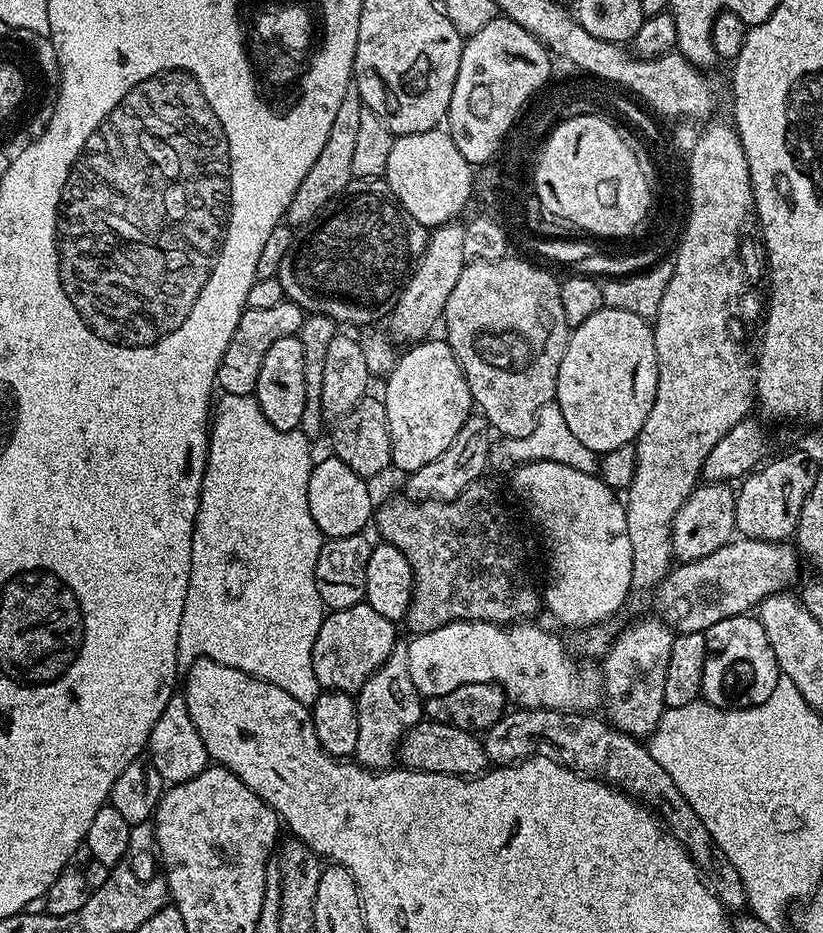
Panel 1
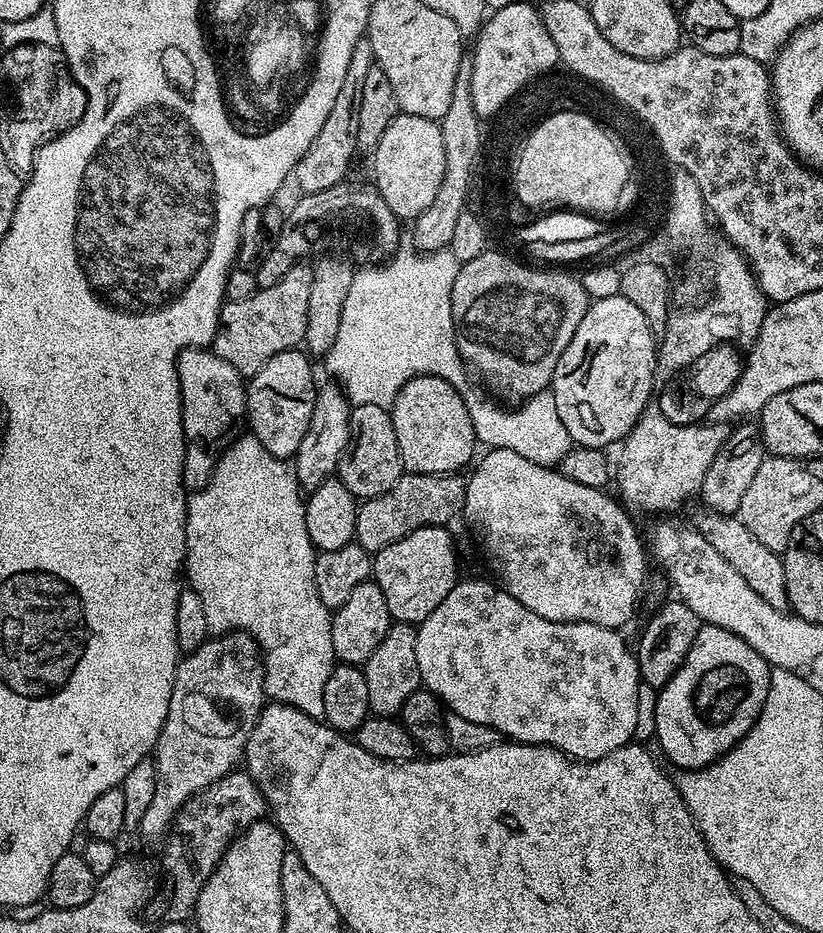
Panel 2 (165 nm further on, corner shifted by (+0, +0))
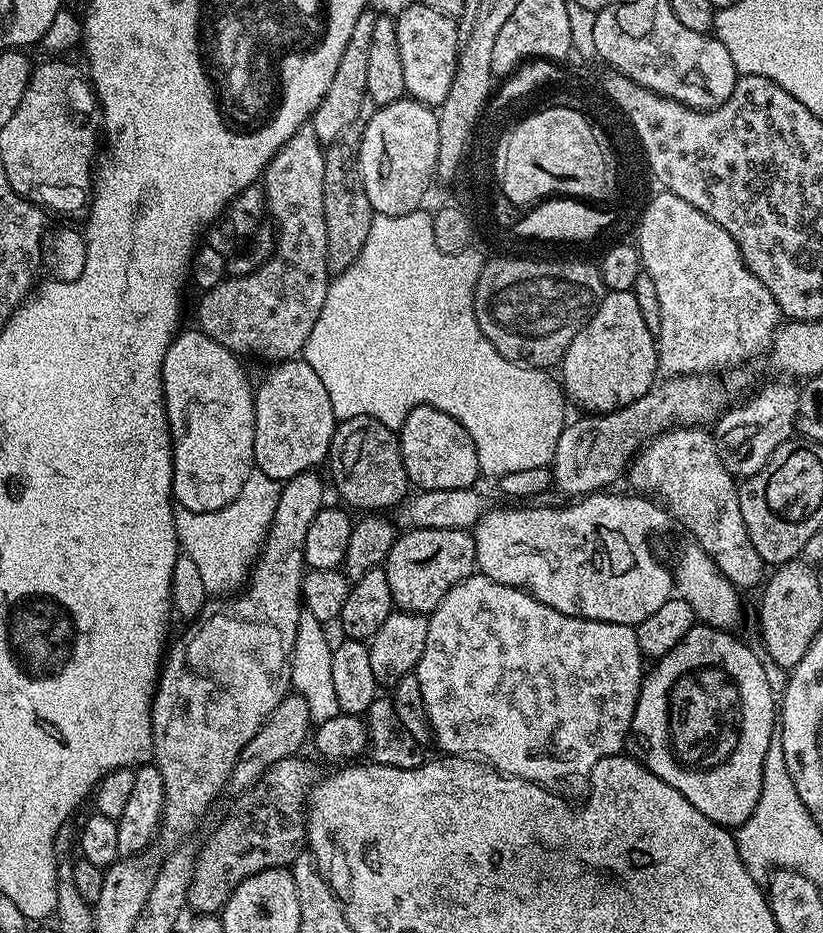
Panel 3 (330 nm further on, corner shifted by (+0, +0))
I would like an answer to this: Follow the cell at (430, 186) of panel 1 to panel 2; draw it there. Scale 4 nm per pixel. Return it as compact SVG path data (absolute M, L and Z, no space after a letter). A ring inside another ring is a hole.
M398 114L394 122L386 126L386 134L382 134L382 142L378 142L370 160L376 175L374 186L382 194L386 206L390 206L401 221L415 220L430 202L434 202L434 194L438 194L438 186L442 186L442 174L446 174L446 146L439 123Z

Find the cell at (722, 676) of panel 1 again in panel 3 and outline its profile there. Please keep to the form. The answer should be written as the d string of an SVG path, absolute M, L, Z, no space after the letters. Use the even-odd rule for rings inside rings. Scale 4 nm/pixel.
M697 623L696 627L688 631L686 638L682 638L682 642L678 642L678 646L674 646L674 650L670 650L670 654L659 657L653 663L656 665L653 668L649 667L640 685L640 697L634 710L631 735L634 740L636 736L636 744L640 747L638 756L644 767L651 770L658 778L662 778L662 782L666 782L666 786L674 786L674 790L678 790L678 794L682 794L682 798L686 798L686 802L690 802L690 806L694 806L694 810L698 810L703 816L710 818L716 824L721 824L726 829L735 830L741 824L745 824L750 818L750 814L754 814L754 810L758 806L758 798L762 794L762 774L764 773L766 754L778 732L778 696L777 693L776 696L772 693L772 684L768 681L767 670L764 669L765 661L763 659L760 661L738 637L731 635L734 634L723 628Z

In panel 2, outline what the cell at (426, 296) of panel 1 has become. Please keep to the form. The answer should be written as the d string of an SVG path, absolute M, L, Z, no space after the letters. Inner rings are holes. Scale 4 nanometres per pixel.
M466 58L460 63L458 78L454 82L454 98L450 98L450 110L446 110L446 114L438 122L446 146L446 174L442 174L442 186L438 186L434 202L430 202L430 206L426 206L426 210L422 210L422 214L418 214L410 224L413 240L411 243L423 253L439 252L451 245L454 229L458 226L458 220L467 202L467 185L476 167L477 157L476 123L475 117L472 116L471 74L472 61Z

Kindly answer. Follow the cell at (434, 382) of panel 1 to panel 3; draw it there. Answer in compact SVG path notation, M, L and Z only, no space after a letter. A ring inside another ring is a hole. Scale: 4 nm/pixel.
M425 404L418 406L408 412L406 422L398 429L398 435L406 474L417 489L432 491L471 488L476 484L476 479L481 479L474 438L470 438L470 434L466 434L466 426L450 418L450 414Z

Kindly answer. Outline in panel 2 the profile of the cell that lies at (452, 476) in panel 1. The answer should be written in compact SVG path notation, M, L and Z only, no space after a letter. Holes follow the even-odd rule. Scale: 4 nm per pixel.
M411 474L401 475L398 482L386 494L375 496L369 500L363 501L356 510L356 534L355 543L361 544L367 552L373 554L381 552L390 542L398 542L398 538L406 538L419 528L438 528L451 525L451 520L455 516L459 517L464 510L464 486L466 480L463 475L449 474L447 476L435 476L434 474Z

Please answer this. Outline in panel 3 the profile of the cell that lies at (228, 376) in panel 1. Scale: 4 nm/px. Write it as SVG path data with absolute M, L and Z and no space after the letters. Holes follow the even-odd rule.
M306 123L302 125L294 135L291 136L290 139L287 140L283 146L278 149L278 151L272 156L272 160L270 163L264 167L263 173L262 173L262 187L264 190L264 203L266 205L266 212L269 217L272 216L274 219L277 220L278 223L280 223L280 232L278 228L278 235L275 237L274 240L274 247L272 249L272 257L269 258L261 268L256 268L251 272L250 274L246 274L245 276L228 276L226 279L224 279L223 282L221 282L218 286L214 286L213 288L207 289L203 293L204 296L200 300L200 305L196 308L196 316L200 321L198 321L198 327L200 331L207 334L210 338L214 338L214 342L218 342L222 346L226 346L226 350L230 350L231 352L236 353L237 356L241 358L247 358L247 356L261 356L264 360L272 360L268 362L279 362L282 360L291 360L293 358L299 357L301 353L304 351L304 347L306 346L306 342L310 338L310 330L314 330L314 322L318 322L318 314L322 314L322 302L326 302L326 294L328 293L328 286L330 283L330 273L328 271L328 243L326 242L326 214L324 213L324 154L325 154L326 148L325 145L320 143L320 139L318 138L318 134L314 134L314 130L312 129L311 123Z

